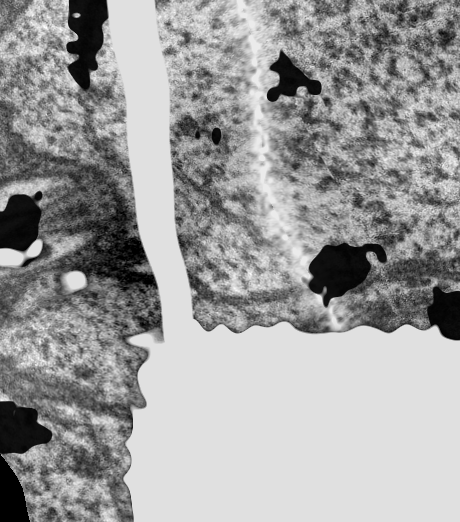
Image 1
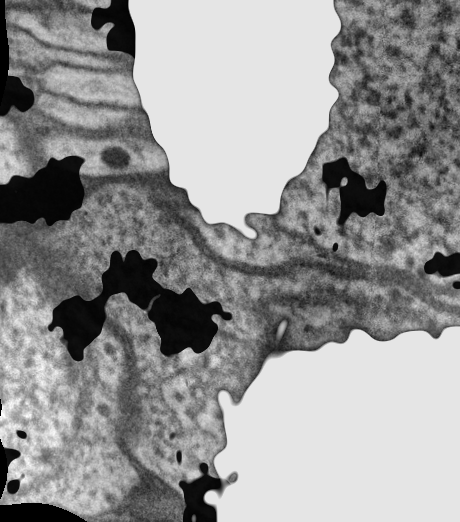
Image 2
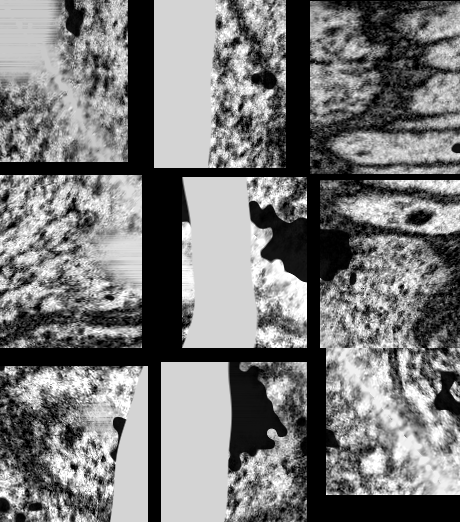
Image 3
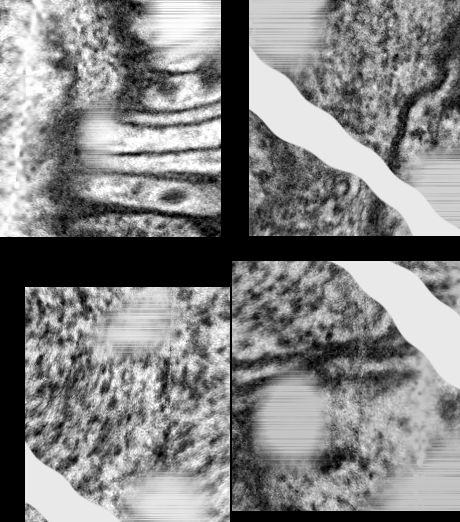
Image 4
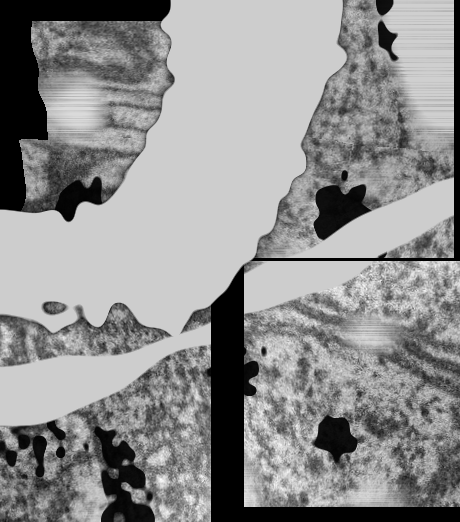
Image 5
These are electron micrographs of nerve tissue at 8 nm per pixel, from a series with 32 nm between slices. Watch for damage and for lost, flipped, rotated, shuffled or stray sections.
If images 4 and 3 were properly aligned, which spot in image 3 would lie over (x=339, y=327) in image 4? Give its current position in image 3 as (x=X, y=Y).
(x=50, y=300)

